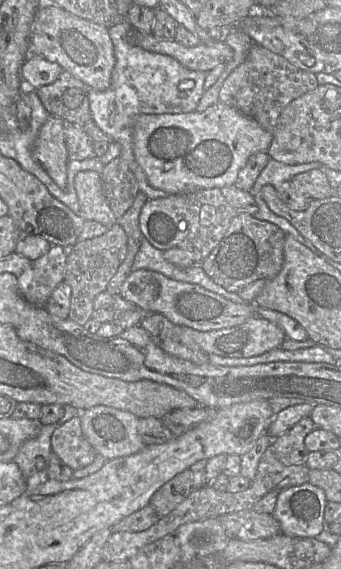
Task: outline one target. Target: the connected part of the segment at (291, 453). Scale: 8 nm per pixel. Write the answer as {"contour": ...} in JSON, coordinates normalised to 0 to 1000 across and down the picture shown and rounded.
{"contour":[[[909,731],[891,733],[833,763],[804,770],[798,793],[809,805],[833,817],[891,815],[903,798],[891,772],[924,750]]]}

